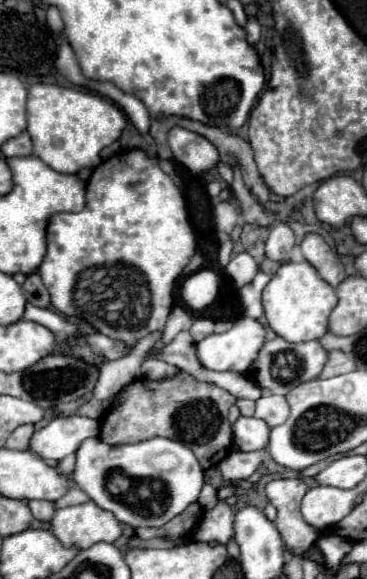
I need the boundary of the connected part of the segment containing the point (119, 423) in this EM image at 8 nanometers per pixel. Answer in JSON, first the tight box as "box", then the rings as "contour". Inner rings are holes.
{"box":[99,371,235,469],"contour":[[[177,371],[177,375],[161,381],[133,381],[123,387],[117,409],[111,409],[101,417],[99,439],[107,445],[121,445],[139,443],[151,437],[167,437],[189,447],[201,467],[209,469],[231,451],[229,407],[233,403],[235,397],[231,393],[217,385],[197,381],[185,371]]]}

